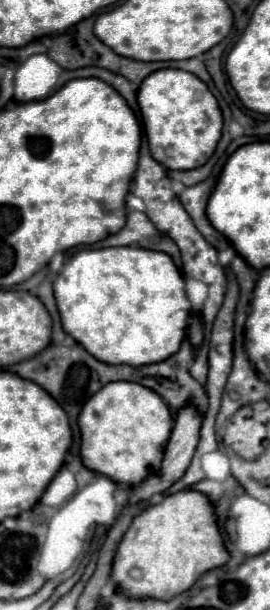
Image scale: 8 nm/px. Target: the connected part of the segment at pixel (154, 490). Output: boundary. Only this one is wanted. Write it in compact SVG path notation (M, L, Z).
M191 406L181 408L159 472L151 472L141 484L133 486L131 490L137 502L147 502L151 496L165 492L185 474L193 458L193 452L199 444L199 430L201 430L201 416Z

